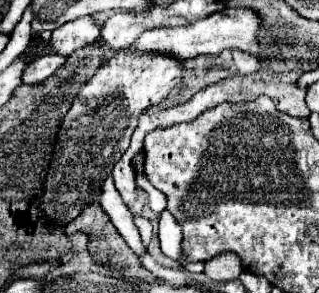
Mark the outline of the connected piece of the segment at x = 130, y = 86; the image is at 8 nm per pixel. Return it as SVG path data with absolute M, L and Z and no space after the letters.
M118 52L110 62L104 62L98 72L80 88L78 96L74 98L72 108L62 120L50 170L44 182L44 196L40 198L44 214L50 218L50 222L66 226L72 222L88 204L98 202L100 198L100 184L104 178L112 172L112 166L120 160L120 154L130 146L130 136L138 124L138 114L152 104L162 102L168 92L182 82L184 76L184 62L178 62L178 58L168 58L170 54L126 54Z

